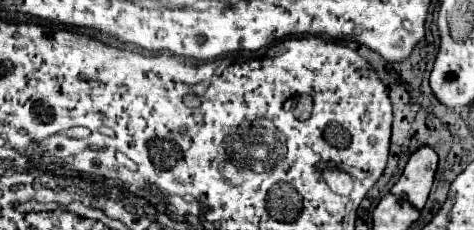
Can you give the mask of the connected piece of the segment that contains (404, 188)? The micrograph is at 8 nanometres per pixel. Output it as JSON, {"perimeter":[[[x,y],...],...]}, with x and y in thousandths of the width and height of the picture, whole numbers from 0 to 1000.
{"perimeter":[[[886,635],[865,678],[848,765],[827,809],[827,835],[835,852],[857,852],[869,896],[890,913],[899,870],[903,870],[911,791],[916,791],[920,722],[924,722],[924,670],[916,661],[916,643],[911,635]]]}

